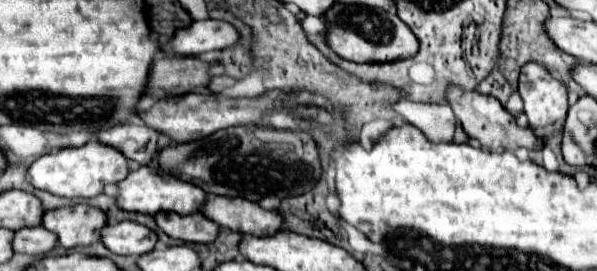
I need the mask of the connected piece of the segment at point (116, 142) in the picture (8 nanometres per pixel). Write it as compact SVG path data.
M122 124L110 130L102 130L98 136L104 144L118 148L126 158L136 160L138 164L150 164L152 154L160 150L158 140L162 134L158 130L148 130L146 126Z

